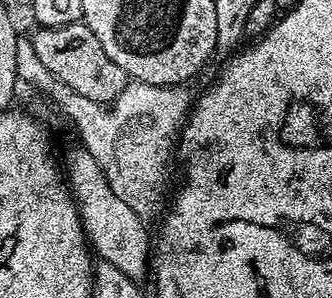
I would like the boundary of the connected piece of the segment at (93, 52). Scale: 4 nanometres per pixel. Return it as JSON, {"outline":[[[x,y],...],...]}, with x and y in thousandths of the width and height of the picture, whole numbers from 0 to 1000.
{"outline":[[[250,81],[175,94],[123,94],[93,117],[108,185],[157,252],[205,282],[217,302],[277,339],[331,342],[352,329],[386,279],[361,221],[310,164],[283,107]]]}

